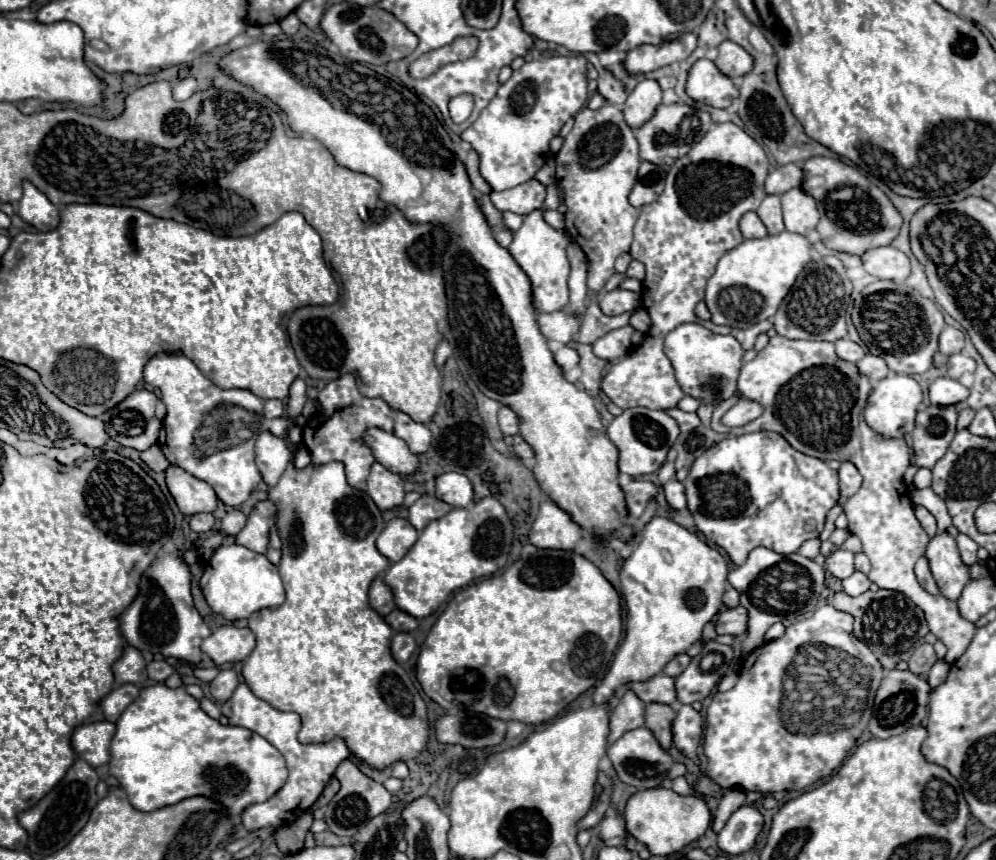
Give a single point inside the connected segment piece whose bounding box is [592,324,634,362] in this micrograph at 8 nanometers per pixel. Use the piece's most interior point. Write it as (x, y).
(610, 347)

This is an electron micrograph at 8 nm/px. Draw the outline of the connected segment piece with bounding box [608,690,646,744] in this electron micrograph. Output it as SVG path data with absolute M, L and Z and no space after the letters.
M626 690L620 696L620 704L614 708L610 718L610 744L614 744L624 732L644 726L644 706L646 704L632 690Z

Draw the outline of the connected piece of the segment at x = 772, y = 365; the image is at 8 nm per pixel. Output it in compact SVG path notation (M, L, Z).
M772 336L768 346L762 348L758 352L758 356L750 362L744 362L740 368L740 376L736 380L738 386L738 394L748 398L748 400L756 400L760 402L766 410L760 418L756 418L754 422L740 426L740 428L726 428L720 424L722 414L734 406L738 402L738 394L722 400L712 414L712 430L716 432L724 432L724 434L748 434L748 432L758 432L758 430L772 430L782 434L796 450L800 450L802 454L820 458L820 460L840 460L840 462L852 462L860 474L862 474L862 494L854 494L844 502L844 514L848 518L848 534L860 538L864 554L870 558L870 572L868 578L872 582L876 582L880 588L888 588L888 590L896 590L896 592L904 592L924 614L926 614L926 622L930 632L942 640L948 648L944 660L948 664L954 664L964 650L968 648L968 644L972 642L974 634L976 634L976 626L974 622L968 622L960 616L956 602L952 600L944 600L944 596L932 596L928 594L916 580L914 576L914 564L916 560L926 552L926 546L930 542L926 530L922 528L922 524L918 522L918 518L914 516L914 506L910 500L910 494L906 490L906 484L902 480L906 468L908 468L908 456L910 456L910 448L906 450L906 440L904 438L886 438L878 432L874 432L872 428L868 428L868 424L864 422L864 408L866 408L866 400L872 392L872 382L868 380L868 376L860 374L856 364L846 362L842 358L836 356L834 344L832 342L808 342L808 340L790 340L784 336Z

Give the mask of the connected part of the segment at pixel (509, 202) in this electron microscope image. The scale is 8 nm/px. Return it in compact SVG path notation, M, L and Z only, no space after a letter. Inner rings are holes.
M536 178L518 184L516 188L508 188L502 192L490 192L490 200L498 210L510 210L516 214L532 212L532 208L540 208L546 198L546 186Z

